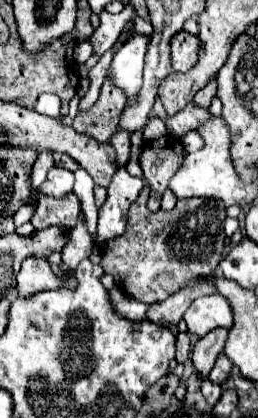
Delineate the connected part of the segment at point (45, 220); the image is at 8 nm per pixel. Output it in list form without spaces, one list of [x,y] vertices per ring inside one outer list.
[[[39,192],[37,198],[39,198],[39,206],[35,216],[31,218],[37,230],[45,230],[49,226],[71,230],[77,224],[77,216],[81,208],[79,208],[79,198],[75,194],[63,198],[49,198]]]

